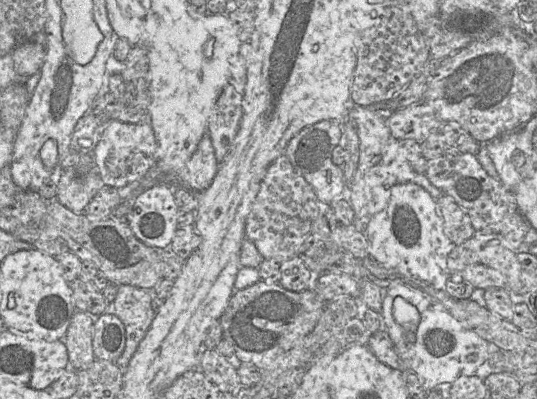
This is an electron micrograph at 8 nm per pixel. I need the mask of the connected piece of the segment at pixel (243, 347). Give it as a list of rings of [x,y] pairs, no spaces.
[[[261,279],[250,287],[234,291],[230,297],[220,317],[223,338],[233,345],[239,362],[252,363],[263,370],[314,329],[324,305],[313,289],[293,292]]]

